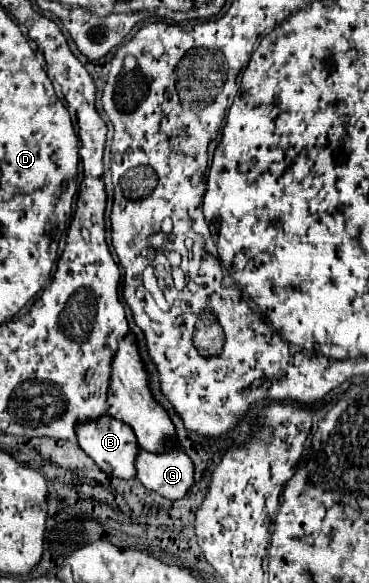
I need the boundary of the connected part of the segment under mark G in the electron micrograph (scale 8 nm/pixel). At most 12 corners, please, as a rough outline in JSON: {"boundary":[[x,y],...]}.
{"boundary":[[139,450],[137,480],[167,500],[193,488],[183,450]]}

